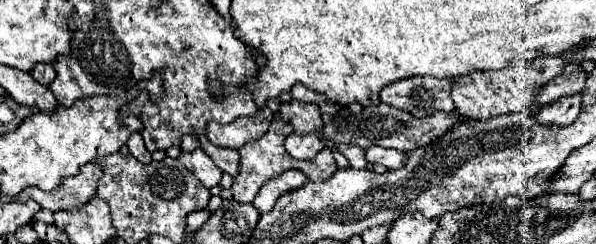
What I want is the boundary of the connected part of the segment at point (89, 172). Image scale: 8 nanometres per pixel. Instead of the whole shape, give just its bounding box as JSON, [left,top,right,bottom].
[16,164,100,212]

